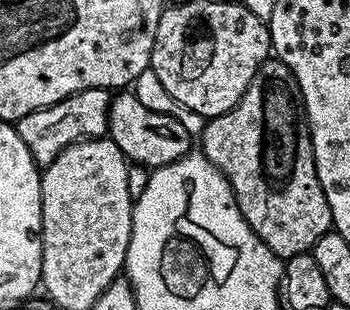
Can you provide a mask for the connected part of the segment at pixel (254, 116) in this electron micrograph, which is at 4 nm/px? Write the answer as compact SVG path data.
M267 59L250 80L245 94L238 99L225 114L209 120L204 132L199 134L199 148L205 157L214 163L220 174L230 183L232 194L236 197L238 207L250 223L254 235L274 251L274 255L287 259L294 255L307 253L332 229L330 203L318 183L312 137L308 134L308 122L304 115L304 101L300 97L300 88L286 63Z

